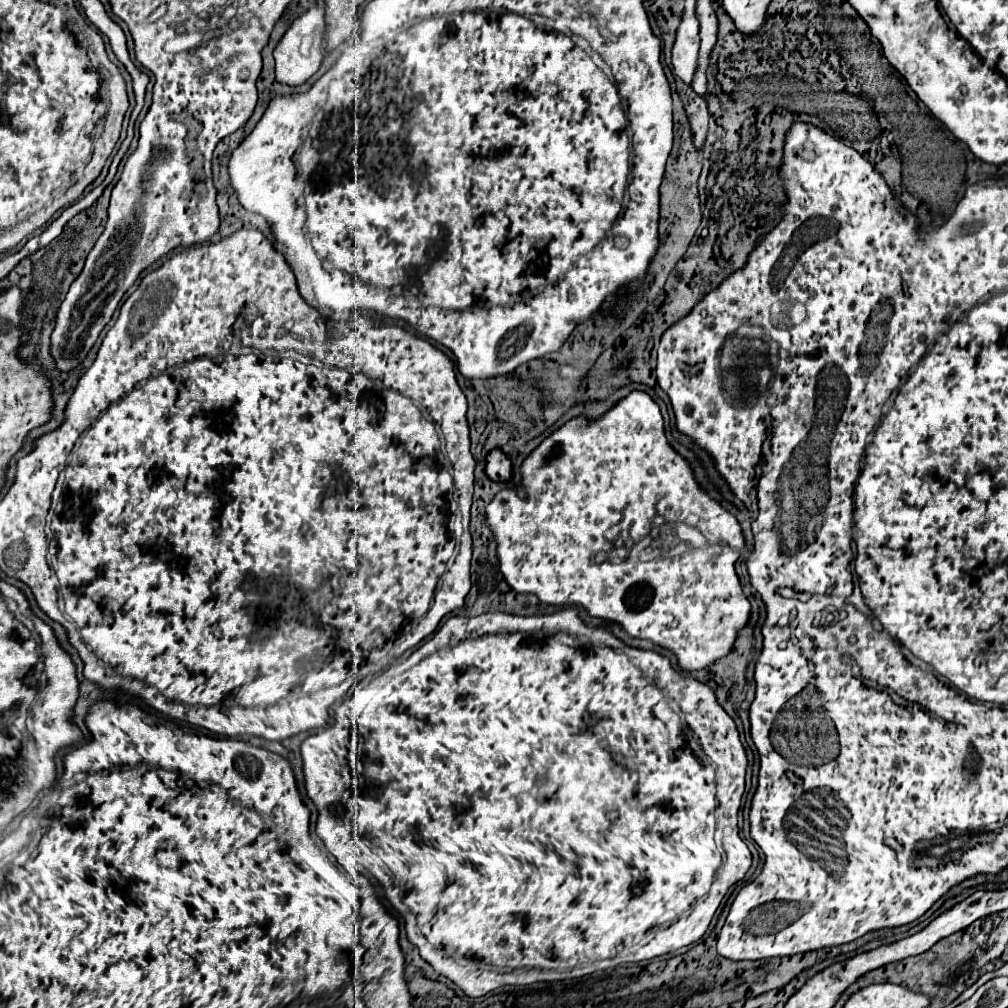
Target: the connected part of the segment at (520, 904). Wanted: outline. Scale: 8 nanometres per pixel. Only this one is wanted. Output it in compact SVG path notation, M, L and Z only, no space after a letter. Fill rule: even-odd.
M565 608L565 610L559 610L555 614L547 614L547 616L513 616L513 614L505 614L505 612L487 612L487 614L481 614L481 616L475 616L475 618L467 618L467 616L451 616L443 626L437 626L433 634L429 634L427 638L423 638L419 644L415 644L413 648L407 648L407 640L405 640L405 649L407 649L401 657L394 658L390 661L385 668L377 671L377 666L372 664L365 664L361 666L357 674L357 682L354 683L350 689L346 692L341 702L332 705L329 710L329 718L327 724L321 727L323 732L319 734L313 734L309 738L303 740L301 744L301 756L303 756L303 772L305 772L305 788L307 788L307 794L309 798L315 802L317 810L319 810L319 818L317 818L317 836L323 840L325 848L337 858L339 864L345 866L345 854L353 854L357 858L357 862L365 868L365 872L369 872L371 876L375 876L375 866L377 866L377 858L373 858L373 852L377 852L385 866L391 870L393 878L399 882L399 886L403 888L405 896L399 900L399 892L397 892L397 886L393 886L393 882L389 882L389 878L381 878L381 886L385 888L385 896L387 900L391 902L391 906L405 918L405 930L407 930L407 938L409 942L413 942L417 948L419 948L419 954L423 958L425 954L425 962L429 962L433 966L435 972L447 976L453 984L457 984L465 996L469 998L481 998L497 988L503 988L503 986L525 986L525 984L534 984L537 982L555 982L564 981L569 979L580 978L595 972L595 970L606 970L617 968L627 963L637 963L639 960L647 960L647 958L655 958L655 956L661 956L661 954L667 954L671 950L677 950L677 948L683 948L683 946L689 946L693 942L697 942L709 928L711 924L711 918L717 910L717 906L721 904L723 896L727 894L727 890L741 882L743 876L747 874L749 866L751 866L751 852L747 848L747 844L739 838L739 828L737 828L737 814L739 814L739 808L741 808L741 796L743 796L743 790L745 790L745 768L747 768L747 756L745 756L745 748L739 740L739 732L733 718L719 706L717 698L715 698L715 692L695 680L691 674L687 672L677 672L673 666L671 666L671 660L667 656L661 656L653 650L644 650L636 647L628 646L623 643L619 638L615 638L611 632L607 630L601 630L601 628L587 628L583 624L583 620L579 618L579 610L577 608ZM349 744L355 744L357 746L357 754L361 758L361 768L353 768L355 772L355 798L353 798L353 776L351 776L351 762L349 762ZM715 768L717 768L717 802L715 802Z

